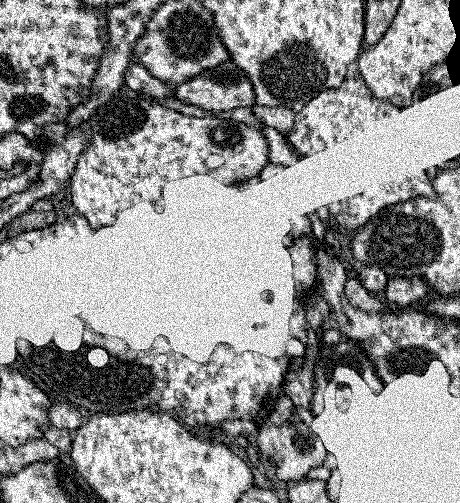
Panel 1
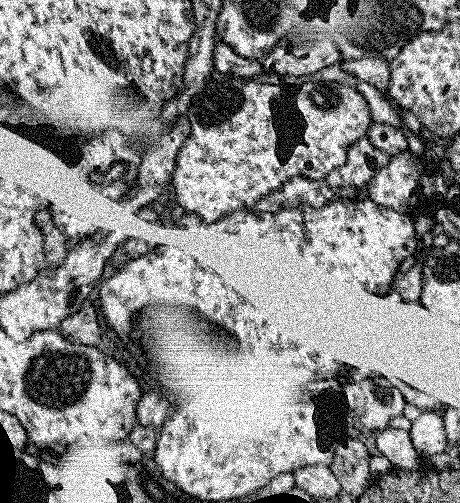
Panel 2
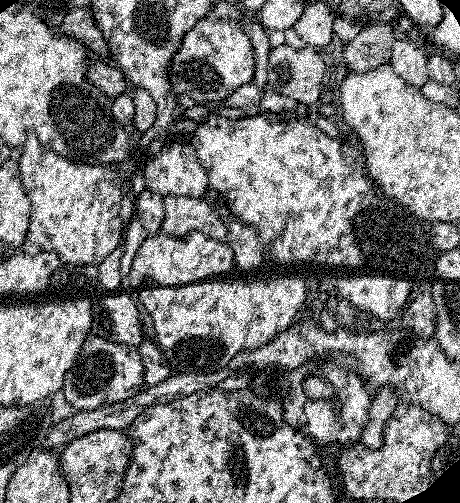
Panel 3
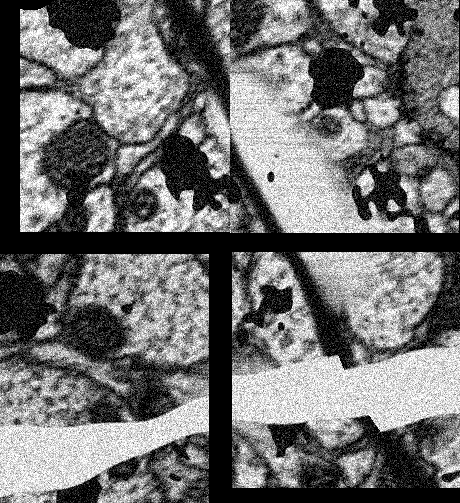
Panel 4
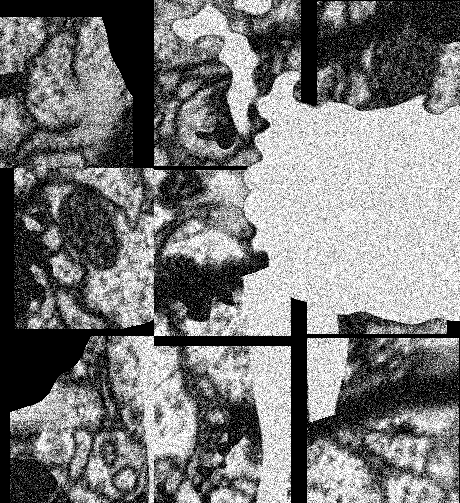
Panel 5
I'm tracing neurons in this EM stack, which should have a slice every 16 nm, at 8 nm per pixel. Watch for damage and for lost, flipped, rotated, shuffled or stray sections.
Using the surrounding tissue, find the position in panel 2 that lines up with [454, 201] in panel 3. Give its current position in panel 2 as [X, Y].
[177, 448]

